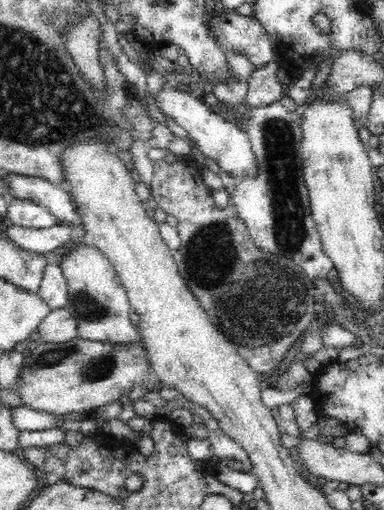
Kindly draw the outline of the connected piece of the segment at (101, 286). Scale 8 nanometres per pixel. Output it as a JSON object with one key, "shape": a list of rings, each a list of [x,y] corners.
{"shape":[[[86,242],[75,246],[67,256],[61,258],[62,273],[68,288],[68,303],[65,308],[78,325],[77,337],[90,341],[109,343],[138,343],[142,340],[140,330],[131,324],[130,302],[126,288],[111,262],[95,247]]]}

